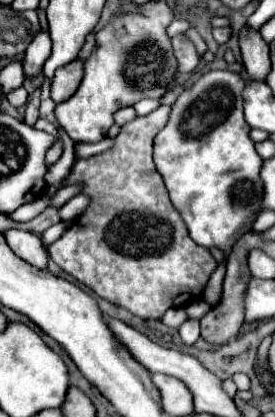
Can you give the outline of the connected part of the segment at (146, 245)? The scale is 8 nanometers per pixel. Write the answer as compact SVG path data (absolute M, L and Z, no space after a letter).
M160 106L148 116L138 116L136 120L122 126L122 132L116 136L112 150L98 156L80 158L64 184L84 184L86 194L92 196L88 210L76 220L80 226L68 228L54 244L48 246L52 260L70 276L92 288L100 298L110 300L116 306L130 310L142 320L158 320L168 308L182 308L182 304L194 302L202 296L202 290L216 270L216 260L208 248L198 246L186 228L186 222L172 206L168 190L162 182L162 176L156 172L152 162L152 140L166 126L170 116L170 106Z

